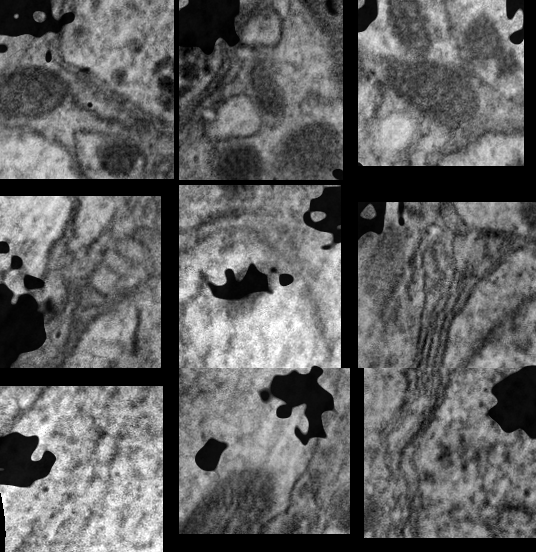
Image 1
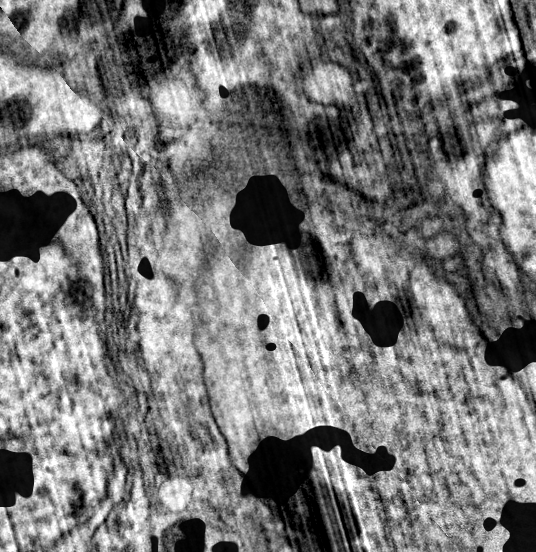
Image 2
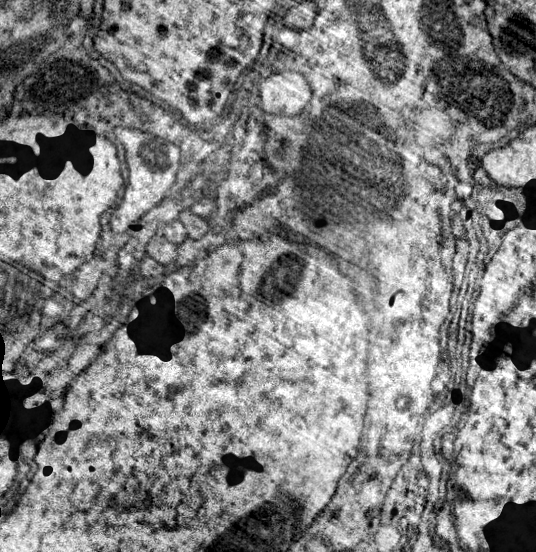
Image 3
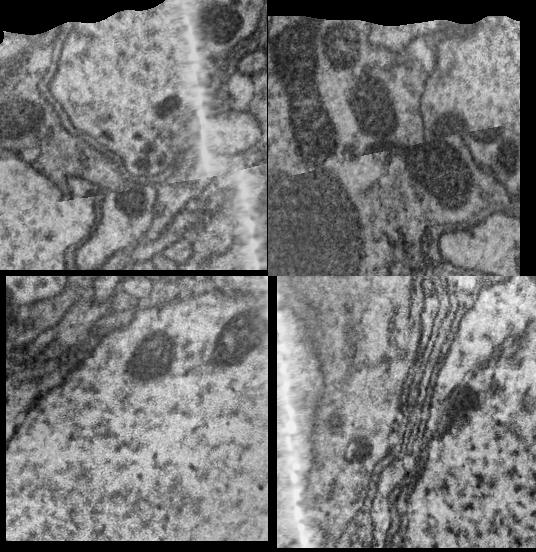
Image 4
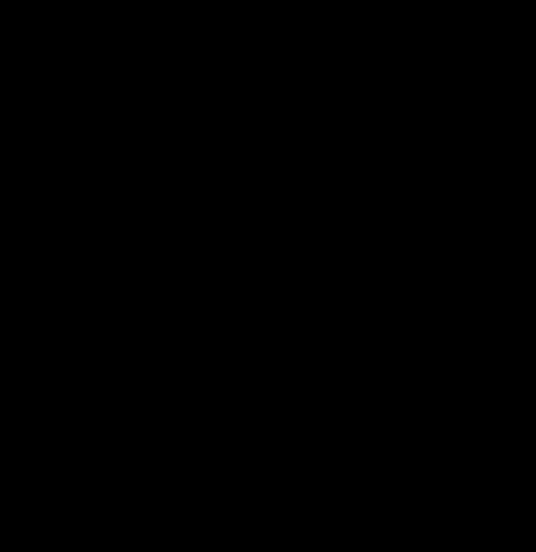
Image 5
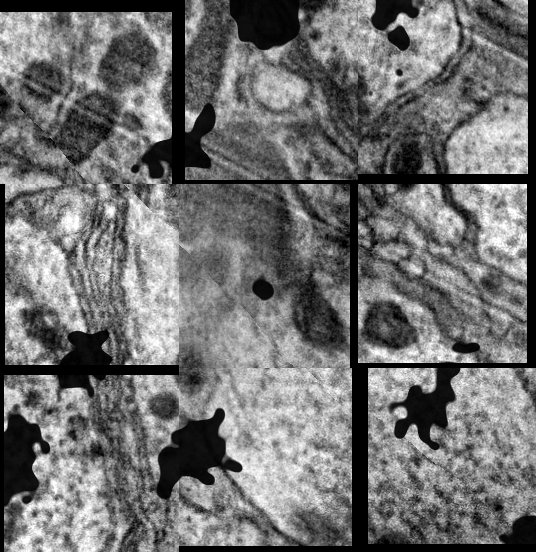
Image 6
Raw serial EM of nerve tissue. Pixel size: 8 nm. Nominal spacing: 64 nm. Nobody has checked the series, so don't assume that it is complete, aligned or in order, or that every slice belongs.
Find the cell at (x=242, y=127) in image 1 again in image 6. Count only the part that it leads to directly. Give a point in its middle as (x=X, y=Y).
(x=278, y=89)

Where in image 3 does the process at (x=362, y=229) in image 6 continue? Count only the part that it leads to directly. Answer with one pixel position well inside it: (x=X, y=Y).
(x=197, y=228)

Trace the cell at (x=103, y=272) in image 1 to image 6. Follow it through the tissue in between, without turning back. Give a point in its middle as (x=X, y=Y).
(x=394, y=251)

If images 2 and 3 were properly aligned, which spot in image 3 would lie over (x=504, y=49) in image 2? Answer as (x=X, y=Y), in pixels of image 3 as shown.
(x=107, y=50)

